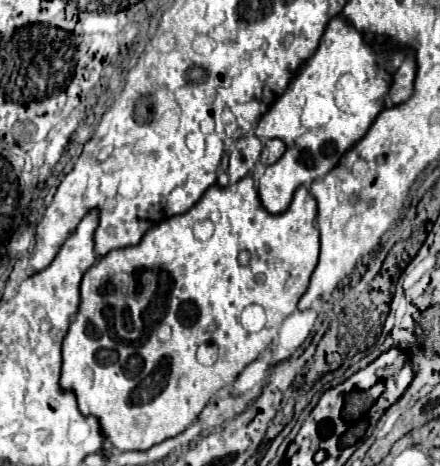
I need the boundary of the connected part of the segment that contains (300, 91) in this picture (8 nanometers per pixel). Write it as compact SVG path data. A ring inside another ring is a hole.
M334 17L320 39L318 51L300 67L290 87L270 107L270 111L262 115L260 123L256 125L254 133L260 135L262 139L278 137L286 143L286 153L278 159L276 165L266 167L260 179L258 195L260 195L262 207L268 213L286 211L292 201L294 191L304 183L310 185L314 179L324 177L338 163L338 159L360 137L364 137L364 133L368 131L368 127L372 125L372 121L384 107L398 105L412 95L414 73L416 73L416 63L410 51L392 53L384 47L382 39L376 39L370 45L368 39L360 31L348 25L342 17ZM342 75L354 81L354 85L346 85L346 97L344 97L346 101L344 103L340 101L340 105L334 105L330 113L330 121L324 123L322 127L316 127L316 129L304 127L300 117L306 103L306 95L332 97L336 83L342 79Z

